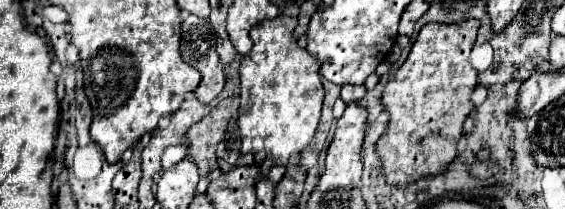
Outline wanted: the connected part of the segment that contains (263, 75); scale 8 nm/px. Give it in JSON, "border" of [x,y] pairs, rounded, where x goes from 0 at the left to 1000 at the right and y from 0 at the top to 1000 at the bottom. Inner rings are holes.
{"border":[[[488,77],[485,96],[467,96],[450,124],[442,144],[450,220],[425,297],[421,612],[428,651],[428,737],[467,718],[467,746],[453,746],[464,842],[471,842],[481,794],[510,804],[510,766],[549,689],[573,478],[563,354],[566,306],[542,239],[527,230],[517,182],[524,105],[527,96],[513,77]]]}

